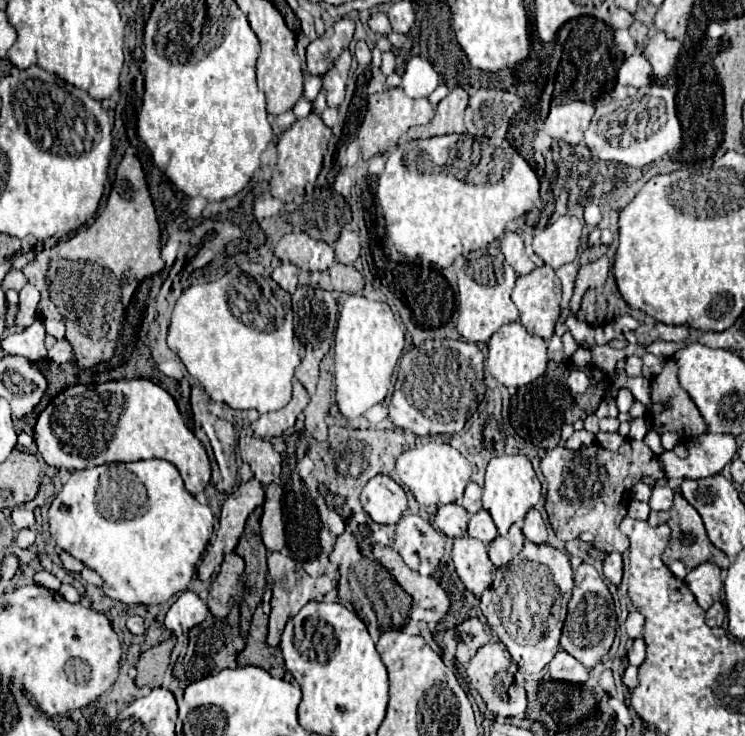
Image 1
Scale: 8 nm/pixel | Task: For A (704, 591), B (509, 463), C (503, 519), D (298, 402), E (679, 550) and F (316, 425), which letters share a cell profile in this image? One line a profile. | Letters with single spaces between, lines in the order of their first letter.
A
B C
D
E
F

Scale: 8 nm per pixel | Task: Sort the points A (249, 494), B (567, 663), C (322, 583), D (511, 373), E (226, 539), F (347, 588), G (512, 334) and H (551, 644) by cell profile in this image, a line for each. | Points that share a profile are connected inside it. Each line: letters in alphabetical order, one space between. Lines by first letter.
A E
B
C
D G
F
H

